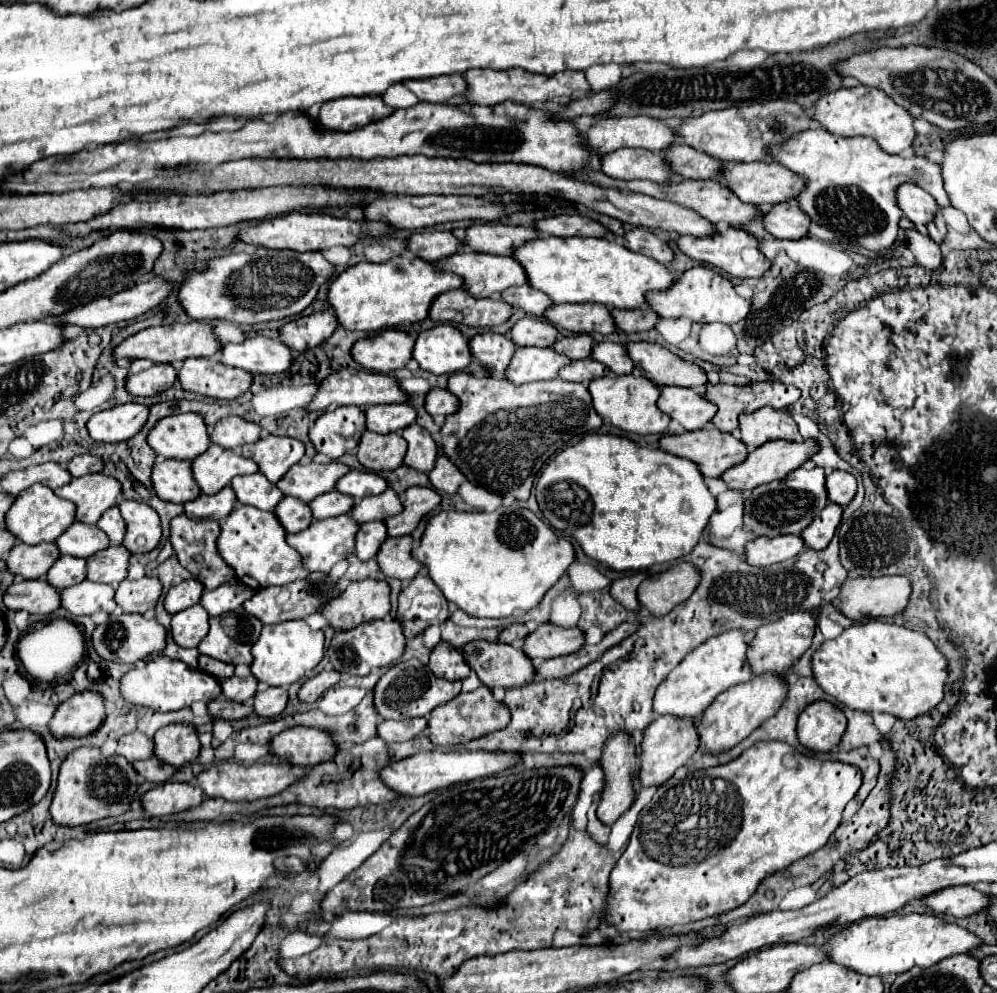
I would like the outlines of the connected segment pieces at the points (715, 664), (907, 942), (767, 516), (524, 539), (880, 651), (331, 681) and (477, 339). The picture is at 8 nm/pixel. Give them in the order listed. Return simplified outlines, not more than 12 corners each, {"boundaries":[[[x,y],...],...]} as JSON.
{"boundaries":[[[741,630],[709,638],[659,684],[657,714],[699,718],[751,680]],[[937,916],[833,934],[827,960],[867,976],[927,968],[981,942]],[[797,468],[757,486],[743,524],[801,534],[829,504],[825,470]],[[521,506],[437,512],[411,556],[477,618],[531,610],[575,562]],[[879,620],[825,640],[811,664],[843,706],[911,720],[947,662]],[[323,670],[307,678],[297,698],[315,702],[331,686],[339,682],[341,674]],[[483,332],[469,350],[483,370],[503,374],[515,344],[507,336]]]}

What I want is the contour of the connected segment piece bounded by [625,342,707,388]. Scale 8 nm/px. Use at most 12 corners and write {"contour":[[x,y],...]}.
{"contour":[[629,342],[635,368],[655,384],[707,384],[699,366],[659,344]]}

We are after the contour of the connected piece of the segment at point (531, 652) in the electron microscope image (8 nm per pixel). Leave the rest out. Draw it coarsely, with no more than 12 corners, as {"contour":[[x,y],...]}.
{"contour":[[547,622],[525,638],[533,662],[573,654],[585,638],[579,628]]}

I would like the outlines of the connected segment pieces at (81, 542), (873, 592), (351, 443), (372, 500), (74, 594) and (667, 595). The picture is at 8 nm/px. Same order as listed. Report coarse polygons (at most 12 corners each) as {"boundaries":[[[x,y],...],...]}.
{"boundaries":[[[75,522],[55,540],[61,554],[89,558],[109,546],[97,526]],[[905,576],[847,578],[833,600],[853,620],[893,616],[911,594]],[[359,406],[327,410],[309,430],[331,460],[351,452],[365,432]],[[387,488],[359,500],[351,518],[357,524],[399,514],[401,500]],[[83,580],[65,588],[61,608],[75,616],[117,606],[109,584]],[[693,564],[643,580],[637,600],[659,618],[687,600],[697,584]]]}

